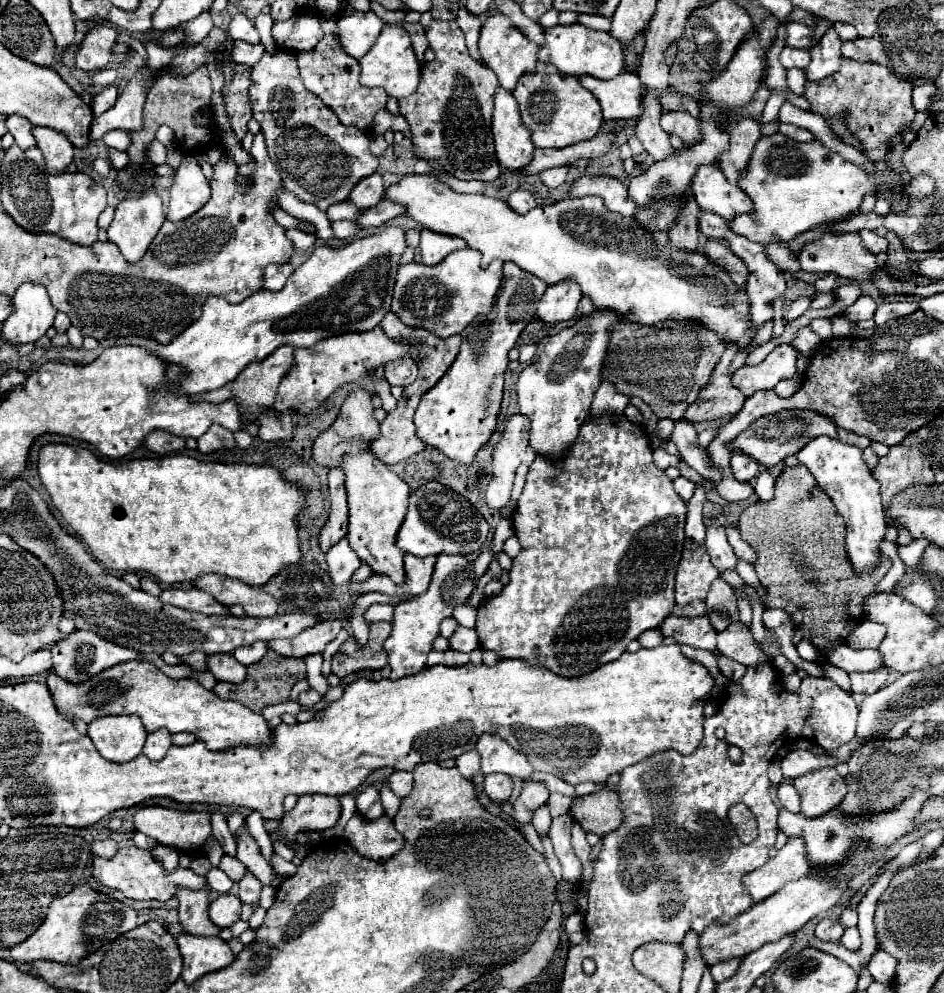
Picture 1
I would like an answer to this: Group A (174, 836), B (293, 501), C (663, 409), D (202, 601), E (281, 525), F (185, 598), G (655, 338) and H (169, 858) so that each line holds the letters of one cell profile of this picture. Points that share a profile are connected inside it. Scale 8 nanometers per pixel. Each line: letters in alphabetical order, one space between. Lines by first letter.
A
B E
C G
D F
H

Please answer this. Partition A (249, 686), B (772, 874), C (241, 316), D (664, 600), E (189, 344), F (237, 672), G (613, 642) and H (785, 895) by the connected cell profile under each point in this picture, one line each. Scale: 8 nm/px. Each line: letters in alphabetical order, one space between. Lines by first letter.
A
B
C E
D G
F
H

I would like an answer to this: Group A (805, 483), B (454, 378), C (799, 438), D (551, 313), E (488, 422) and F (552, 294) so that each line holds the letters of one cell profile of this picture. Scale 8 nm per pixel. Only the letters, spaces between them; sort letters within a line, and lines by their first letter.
A
B E
C
D F

